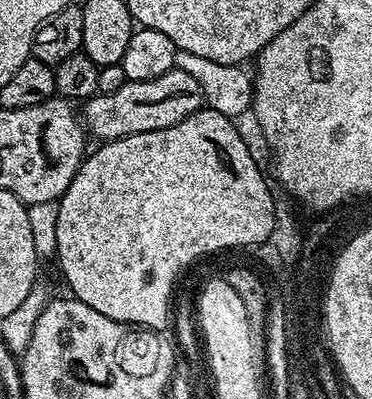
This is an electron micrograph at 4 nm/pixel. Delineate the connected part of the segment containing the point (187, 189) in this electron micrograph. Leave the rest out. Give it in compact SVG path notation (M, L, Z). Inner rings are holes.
M201 106L196 112L190 114L184 120L178 122L176 125L172 125L166 129L150 130L148 133L138 133L133 136L122 137L120 140L110 140L101 143L100 149L97 152L89 151L85 155L84 160L80 163L80 169L74 174L74 178L70 182L70 186L64 192L64 195L59 199L58 206L58 224L54 228L54 234L56 234L56 256L60 259L60 272L64 275L64 280L68 283L68 288L75 299L86 302L86 306L92 307L94 310L98 310L98 314L106 314L106 318L111 320L117 320L123 324L130 324L133 326L139 326L141 328L150 329L153 325L164 324L165 316L165 300L168 296L168 284L172 283L172 278L176 275L177 269L180 269L181 265L185 264L185 261L192 260L196 253L205 252L205 249L219 248L223 244L240 244L245 241L256 241L260 240L261 237L268 235L268 230L272 225L272 207L269 203L268 194L266 191L266 186L268 185L269 177L264 174L263 170L256 165L256 160L252 157L252 152L248 149L248 144L246 141L240 137L240 132L238 129L232 125L233 121L229 117L218 114L218 110L207 106Z

